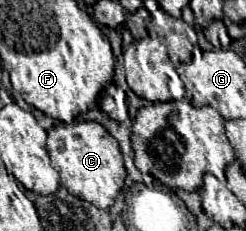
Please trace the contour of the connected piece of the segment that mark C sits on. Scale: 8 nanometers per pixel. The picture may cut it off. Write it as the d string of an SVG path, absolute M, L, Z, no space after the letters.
M80 121L77 124L59 123L48 131L46 148L50 164L60 174L60 184L66 190L70 190L70 194L98 208L108 208L114 204L126 180L124 154L116 138L102 124L94 121Z

